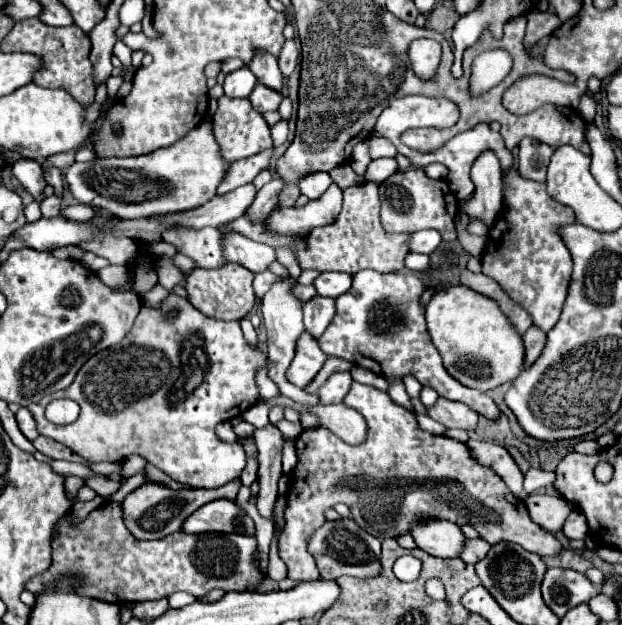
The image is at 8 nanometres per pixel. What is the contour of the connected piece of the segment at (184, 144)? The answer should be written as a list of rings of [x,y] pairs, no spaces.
[[[203,122],[201,126],[193,128],[187,138],[181,138],[181,142],[175,142],[169,148],[159,148],[145,156],[135,158],[95,158],[91,162],[73,162],[65,172],[67,188],[71,190],[73,198],[81,204],[103,208],[115,216],[121,218],[141,218],[141,216],[155,216],[155,214],[175,214],[193,210],[207,200],[215,196],[215,190],[221,182],[221,176],[225,174],[227,164],[221,158],[219,146],[211,134],[211,122]]]

